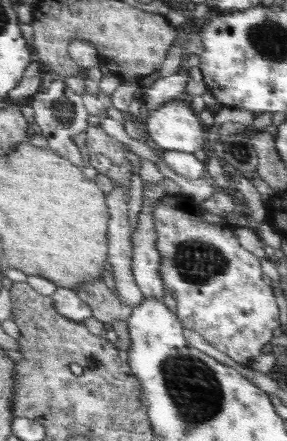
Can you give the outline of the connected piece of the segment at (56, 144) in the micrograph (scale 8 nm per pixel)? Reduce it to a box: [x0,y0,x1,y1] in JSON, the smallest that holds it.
[31,80,96,167]

